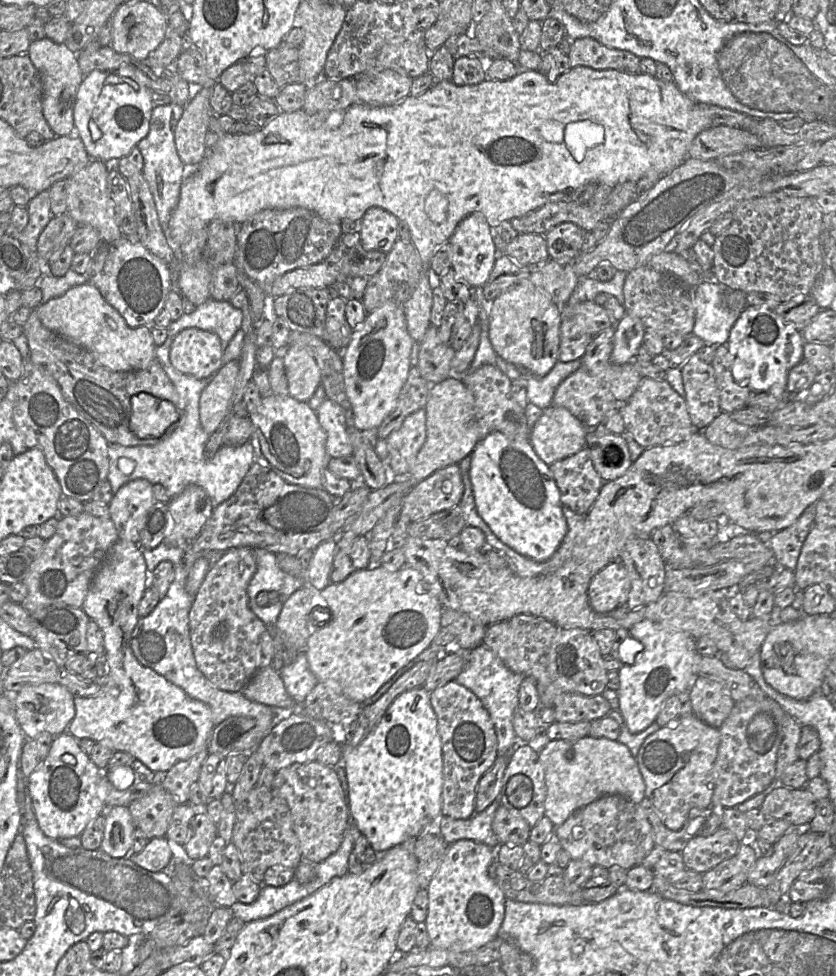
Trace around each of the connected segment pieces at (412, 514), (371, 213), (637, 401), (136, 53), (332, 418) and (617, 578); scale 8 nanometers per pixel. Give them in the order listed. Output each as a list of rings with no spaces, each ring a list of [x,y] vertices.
[[[458,464],[443,467],[415,485],[403,498],[401,515],[416,522],[458,505],[464,484]]]
[[[370,207],[360,220],[360,243],[368,251],[387,254],[398,239],[399,219],[391,212]]]
[[[642,378],[639,386],[620,411],[625,432],[644,449],[677,444],[689,439],[698,429],[691,423],[685,399],[664,380]]]
[[[146,1],[121,4],[112,16],[110,47],[137,61],[145,60],[163,41],[168,26],[165,13]]]
[[[326,398],[317,409],[316,415],[327,435],[328,455],[331,458],[353,455],[353,446],[347,433],[345,410]]]
[[[612,561],[595,574],[588,587],[589,603],[598,613],[608,613],[617,607],[626,606],[630,580],[624,565]]]

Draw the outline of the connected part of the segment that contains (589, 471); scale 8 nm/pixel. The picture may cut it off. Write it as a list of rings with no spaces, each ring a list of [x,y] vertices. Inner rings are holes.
[[[583,448],[558,460],[549,468],[559,489],[562,506],[567,506],[577,514],[586,514],[604,483],[593,466],[588,449]]]

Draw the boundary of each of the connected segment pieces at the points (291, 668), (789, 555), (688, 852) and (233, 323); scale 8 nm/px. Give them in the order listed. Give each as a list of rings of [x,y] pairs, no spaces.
[[[302,650],[295,660],[285,665],[280,671],[286,692],[300,705],[317,685],[318,680],[309,668],[306,651]]]
[[[816,503],[808,507],[791,526],[772,535],[769,547],[774,553],[775,566],[795,572],[804,542],[814,525],[815,516]]]
[[[720,828],[710,836],[692,838],[681,851],[686,869],[704,874],[718,864],[733,857],[741,842],[726,828]]]
[[[210,299],[195,307],[185,301],[185,314],[169,325],[169,333],[174,338],[182,330],[196,327],[217,334],[221,340],[223,351],[241,329],[243,310],[234,307],[229,301]]]

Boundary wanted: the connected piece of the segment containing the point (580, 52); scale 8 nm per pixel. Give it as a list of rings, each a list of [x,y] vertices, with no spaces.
[[[585,37],[571,42],[568,59],[571,68],[585,66],[595,70],[613,69],[629,74],[640,73],[640,58],[625,50],[612,49]]]

